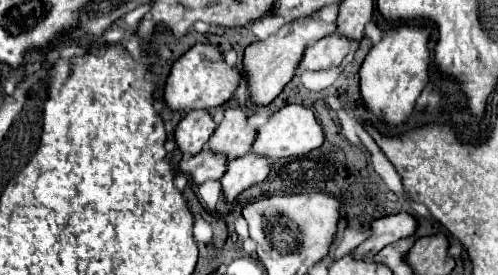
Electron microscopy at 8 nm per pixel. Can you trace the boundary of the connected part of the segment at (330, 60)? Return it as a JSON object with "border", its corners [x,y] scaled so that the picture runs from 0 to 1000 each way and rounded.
{"border":[[[683,127],[643,142],[639,156],[614,171],[614,185],[610,185],[606,215],[602,215],[602,244],[622,251],[622,258],[675,244],[695,207],[703,171],[707,171],[703,142],[683,135]]]}

